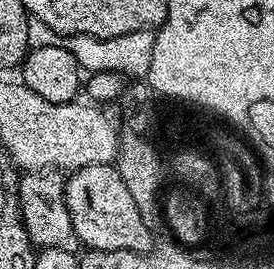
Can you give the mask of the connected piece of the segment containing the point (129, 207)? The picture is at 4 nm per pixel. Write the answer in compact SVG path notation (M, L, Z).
M91 164L75 169L64 181L64 201L70 210L70 222L74 222L74 234L78 234L85 249L153 251L153 229L142 222L134 197L126 190L122 174L112 164Z

